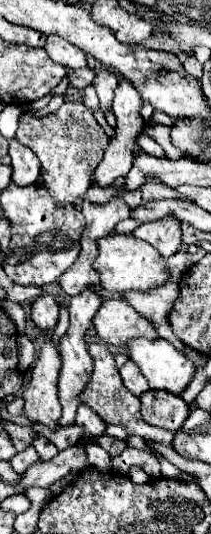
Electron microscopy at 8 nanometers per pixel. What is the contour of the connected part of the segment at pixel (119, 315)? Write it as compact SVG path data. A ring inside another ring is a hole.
M110 299L104 301L98 313L94 315L94 327L98 337L114 347L126 345L130 339L158 339L154 323L140 313L136 313L126 301Z

